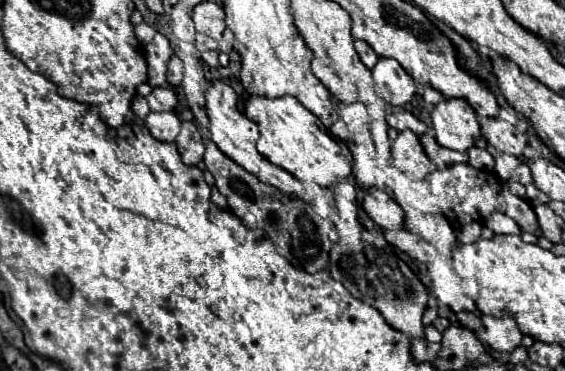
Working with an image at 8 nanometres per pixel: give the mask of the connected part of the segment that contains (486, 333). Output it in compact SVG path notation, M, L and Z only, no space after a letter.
M482 317L482 329L478 331L478 337L494 351L512 353L520 345L520 333L510 317Z

